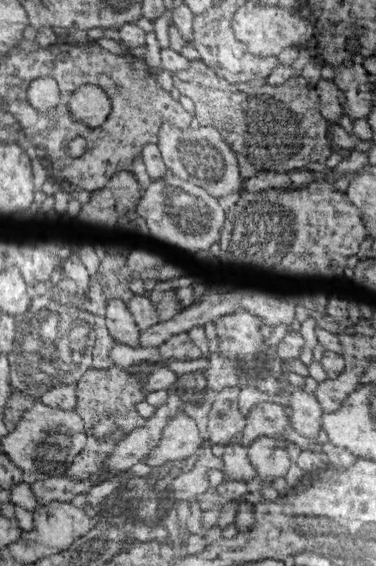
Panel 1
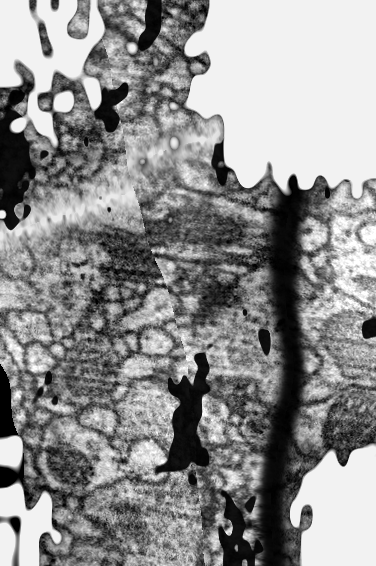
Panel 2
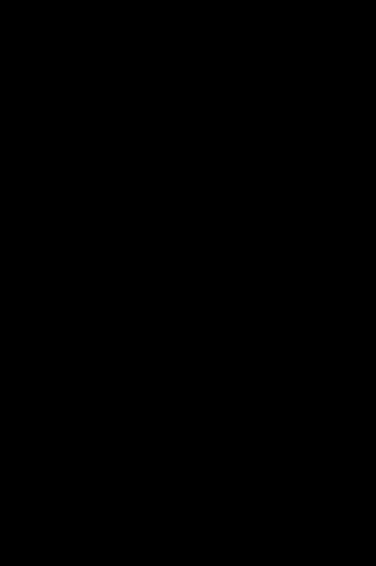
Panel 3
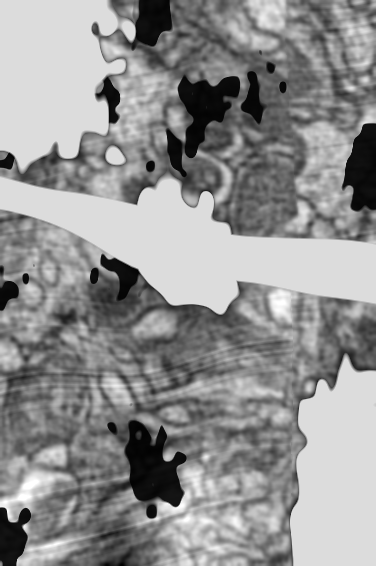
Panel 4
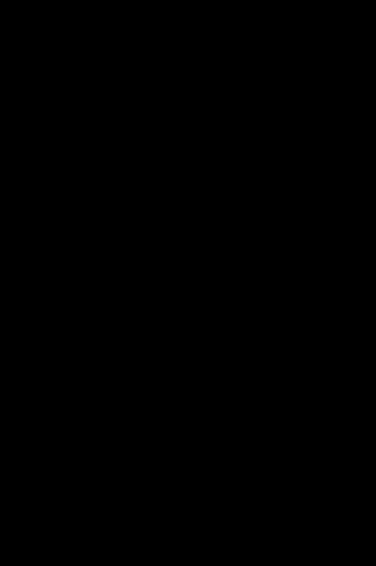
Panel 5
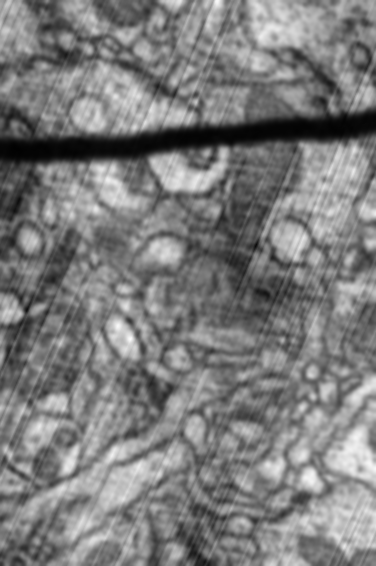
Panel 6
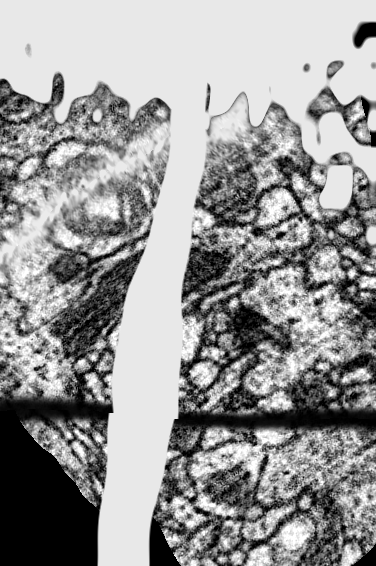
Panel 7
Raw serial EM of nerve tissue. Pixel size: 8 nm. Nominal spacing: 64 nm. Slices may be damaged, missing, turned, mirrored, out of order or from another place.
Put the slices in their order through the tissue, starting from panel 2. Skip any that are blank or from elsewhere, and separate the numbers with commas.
2, 7, 1, 4, 6

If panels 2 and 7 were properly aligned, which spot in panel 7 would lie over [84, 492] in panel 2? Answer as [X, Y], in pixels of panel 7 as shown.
[248, 495]

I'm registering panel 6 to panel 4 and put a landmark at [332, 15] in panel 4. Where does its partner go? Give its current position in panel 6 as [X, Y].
[333, 73]

